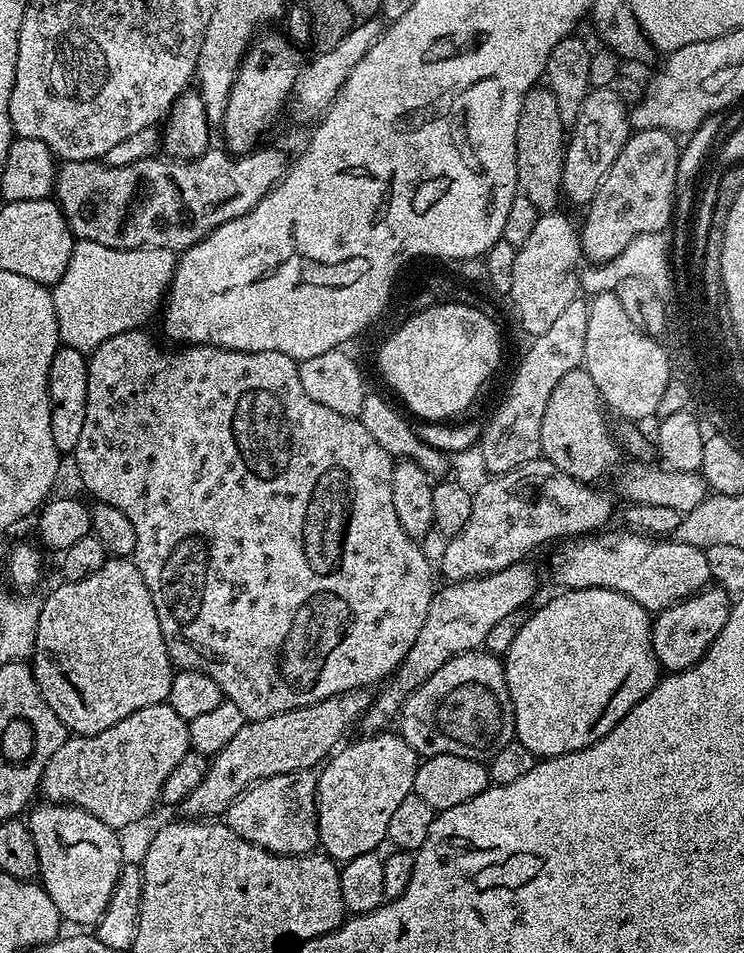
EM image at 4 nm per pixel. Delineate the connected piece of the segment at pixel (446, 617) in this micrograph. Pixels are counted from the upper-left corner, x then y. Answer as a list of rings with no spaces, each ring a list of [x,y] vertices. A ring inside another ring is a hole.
[[[521,562],[514,566],[506,566],[506,570],[498,570],[489,576],[479,576],[473,580],[457,580],[455,582],[445,583],[444,589],[437,591],[430,602],[430,610],[426,614],[426,622],[422,622],[422,630],[418,630],[418,638],[414,638],[414,646],[410,646],[410,654],[406,654],[404,663],[396,669],[392,685],[385,692],[380,692],[369,703],[368,711],[362,717],[364,732],[375,734],[381,730],[387,729],[388,724],[397,719],[400,715],[400,707],[404,705],[404,699],[407,698],[413,690],[422,682],[434,674],[434,670],[442,667],[447,660],[460,655],[461,652],[470,652],[479,649],[483,645],[486,634],[490,634],[490,629],[506,618],[506,614],[514,614],[514,610],[525,607],[528,599],[536,592],[536,572],[531,568],[531,563]]]

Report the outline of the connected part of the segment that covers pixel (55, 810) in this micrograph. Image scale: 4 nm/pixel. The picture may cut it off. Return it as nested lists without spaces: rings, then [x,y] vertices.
[[[51,802],[38,804],[27,813],[26,823],[34,838],[34,846],[38,850],[39,883],[44,885],[46,894],[50,894],[54,906],[58,906],[61,917],[67,923],[69,920],[72,924],[94,926],[102,918],[102,914],[106,914],[106,906],[110,906],[110,894],[114,894],[118,874],[124,869],[126,863],[124,848],[120,845],[119,838],[116,837],[119,836],[117,829],[106,826],[106,822],[94,818],[94,814],[76,808],[73,804]]]

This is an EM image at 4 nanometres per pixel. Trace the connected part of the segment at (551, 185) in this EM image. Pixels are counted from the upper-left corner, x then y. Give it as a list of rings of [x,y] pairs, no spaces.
[[[546,86],[529,90],[522,102],[522,114],[518,118],[516,135],[516,186],[539,212],[555,213],[556,203],[562,200],[562,170],[566,147],[566,127],[558,115],[554,95]]]

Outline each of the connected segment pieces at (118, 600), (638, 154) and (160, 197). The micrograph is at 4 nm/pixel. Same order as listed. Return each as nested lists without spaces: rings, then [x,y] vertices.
[[[109,558],[90,578],[60,582],[48,597],[43,597],[30,663],[46,706],[58,714],[69,733],[77,736],[110,730],[114,722],[130,718],[134,710],[167,701],[174,665],[162,638],[162,626],[158,626],[154,598],[150,598],[150,590],[131,559]]]
[[[664,128],[633,131],[622,154],[614,158],[614,166],[606,174],[598,194],[588,205],[584,226],[579,229],[583,255],[599,266],[618,258],[634,238],[642,234],[663,233],[671,225],[676,202],[676,175],[680,161],[677,137]]]
[[[264,147],[237,156],[224,150],[209,150],[192,160],[149,158],[118,166],[100,160],[65,160],[56,170],[54,199],[64,211],[68,229],[77,241],[99,242],[107,248],[126,250],[161,248],[179,254],[207,238],[218,226],[250,214],[282,182],[290,167],[290,156],[280,148]]]

